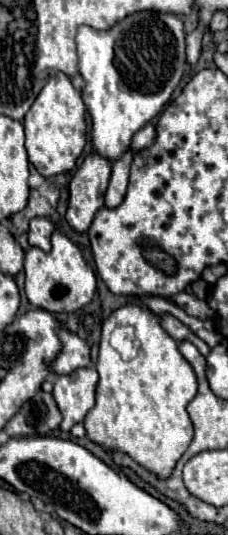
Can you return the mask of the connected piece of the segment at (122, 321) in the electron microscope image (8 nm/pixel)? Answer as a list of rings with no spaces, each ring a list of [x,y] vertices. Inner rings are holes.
[[[125,304],[113,310],[101,324],[99,360],[95,368],[99,372],[95,388],[97,402],[85,416],[87,436],[107,450],[129,454],[143,468],[165,480],[193,440],[193,424],[185,410],[197,394],[191,364],[181,356],[177,342],[165,332],[155,312],[145,306]],[[117,326],[133,326],[141,342],[137,356],[131,360],[123,360],[119,352],[109,346],[109,334]]]

